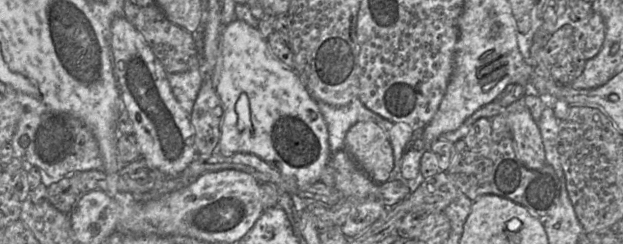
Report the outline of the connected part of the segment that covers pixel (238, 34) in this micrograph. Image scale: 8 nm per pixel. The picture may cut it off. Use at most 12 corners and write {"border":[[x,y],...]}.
{"border":[[223,27],[217,153],[298,185],[332,155],[298,74],[257,28]]}

